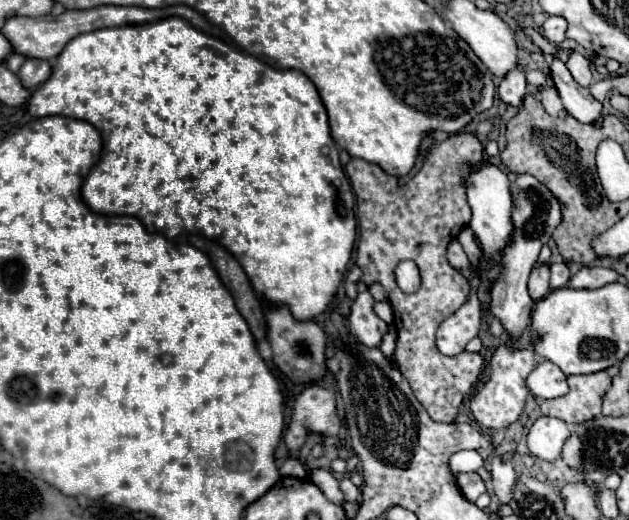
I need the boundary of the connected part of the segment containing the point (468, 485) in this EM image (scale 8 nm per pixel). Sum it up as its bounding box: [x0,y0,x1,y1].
[456,473,486,503]

